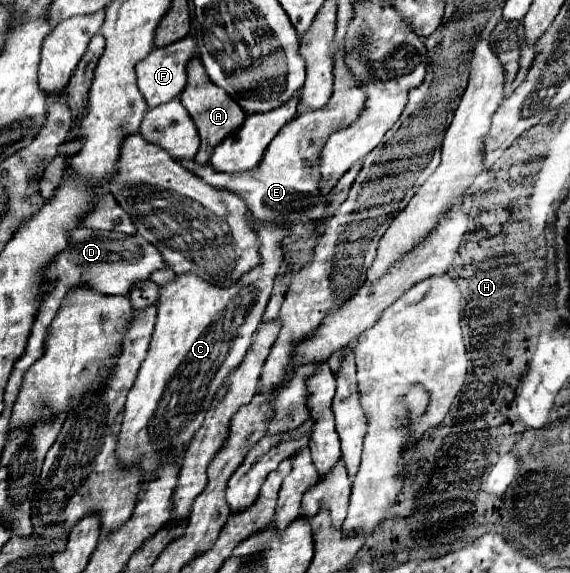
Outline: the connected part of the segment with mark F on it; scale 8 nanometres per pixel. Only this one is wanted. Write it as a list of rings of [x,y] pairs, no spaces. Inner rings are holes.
[[[186,35],[184,39],[180,39],[172,45],[166,45],[162,49],[154,49],[146,59],[142,59],[136,65],[138,87],[140,87],[140,93],[144,95],[148,107],[156,107],[156,105],[166,103],[166,101],[174,99],[176,95],[180,95],[180,91],[186,87],[186,77],[188,77],[186,65],[190,63],[194,53],[196,53],[196,41],[194,41],[194,37]]]

